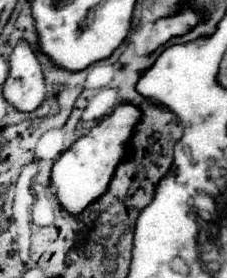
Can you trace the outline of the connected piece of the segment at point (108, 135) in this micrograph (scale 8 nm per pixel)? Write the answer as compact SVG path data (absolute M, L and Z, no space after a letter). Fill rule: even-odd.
M117 107L113 115L107 115L99 121L99 125L93 127L85 137L81 137L75 145L71 145L59 161L55 161L51 170L51 184L57 191L59 203L77 215L77 211L83 211L89 203L101 197L105 193L105 187L109 185L109 179L113 175L113 167L125 157L117 155L117 147L125 145L125 139L129 139L129 131L133 131L133 123L137 123L137 111L133 107Z

